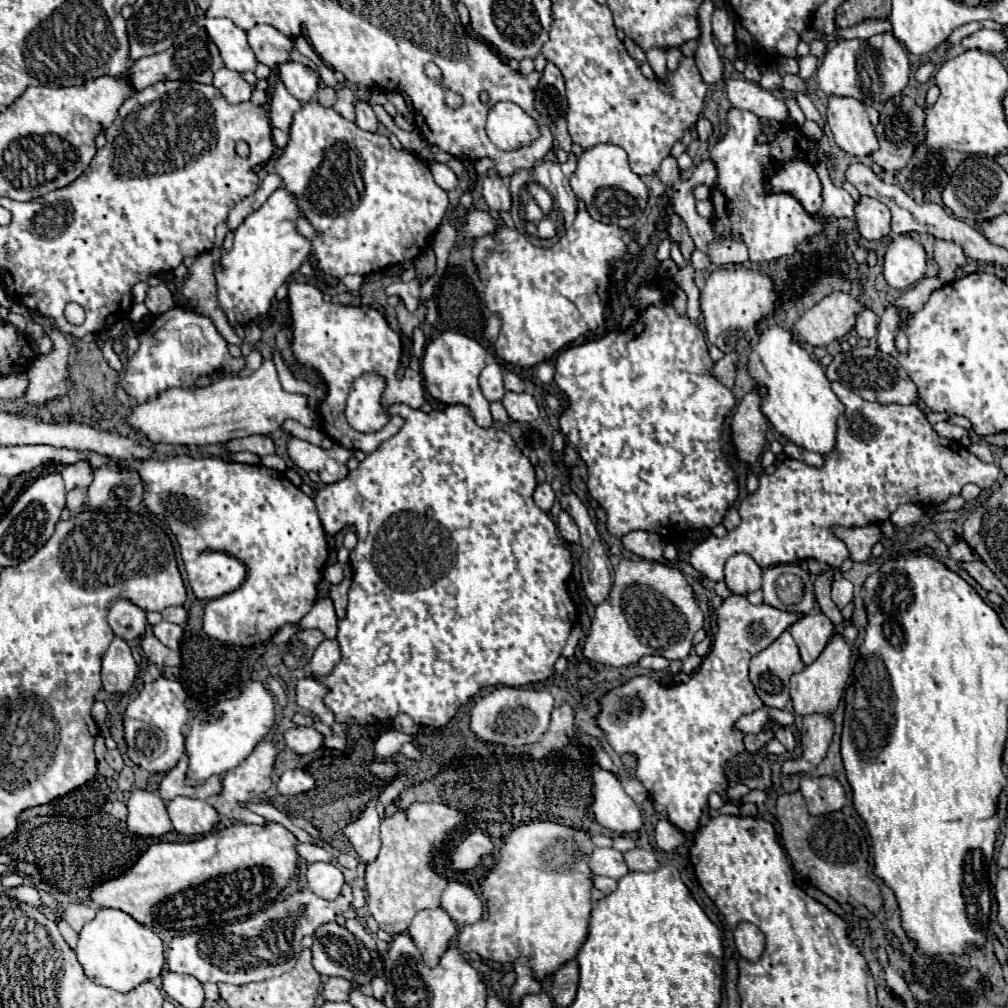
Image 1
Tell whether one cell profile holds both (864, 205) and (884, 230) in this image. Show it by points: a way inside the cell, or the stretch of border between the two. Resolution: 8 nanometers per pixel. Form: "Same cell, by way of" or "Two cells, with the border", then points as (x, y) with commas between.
Same cell, by way of (874, 214)

